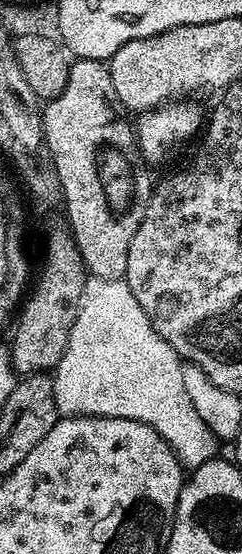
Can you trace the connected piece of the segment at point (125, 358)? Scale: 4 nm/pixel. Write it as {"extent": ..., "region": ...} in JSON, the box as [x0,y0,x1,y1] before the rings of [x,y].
{"extent":[53,275,221,470],"region":[[[88,275],[81,302],[77,310],[77,318],[69,330],[69,342],[65,346],[65,354],[61,354],[61,362],[53,370],[53,398],[60,417],[68,416],[108,416],[109,418],[129,418],[137,422],[145,422],[169,442],[173,454],[184,469],[194,470],[205,466],[205,462],[216,459],[220,455],[221,441],[205,426],[193,410],[193,402],[189,402],[189,394],[185,394],[185,385],[181,379],[184,361],[153,330],[145,310],[141,310],[141,302],[133,298],[133,290],[129,290],[126,279],[106,280]]]}

